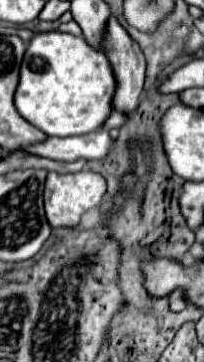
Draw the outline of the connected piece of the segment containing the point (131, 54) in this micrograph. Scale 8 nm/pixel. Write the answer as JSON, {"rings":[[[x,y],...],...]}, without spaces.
{"rings":[[[111,17],[107,23],[105,47],[109,47],[105,55],[113,67],[113,77],[117,79],[113,109],[131,115],[137,109],[139,95],[143,91],[145,57],[139,45],[127,35],[127,31],[117,23],[115,17]]]}

